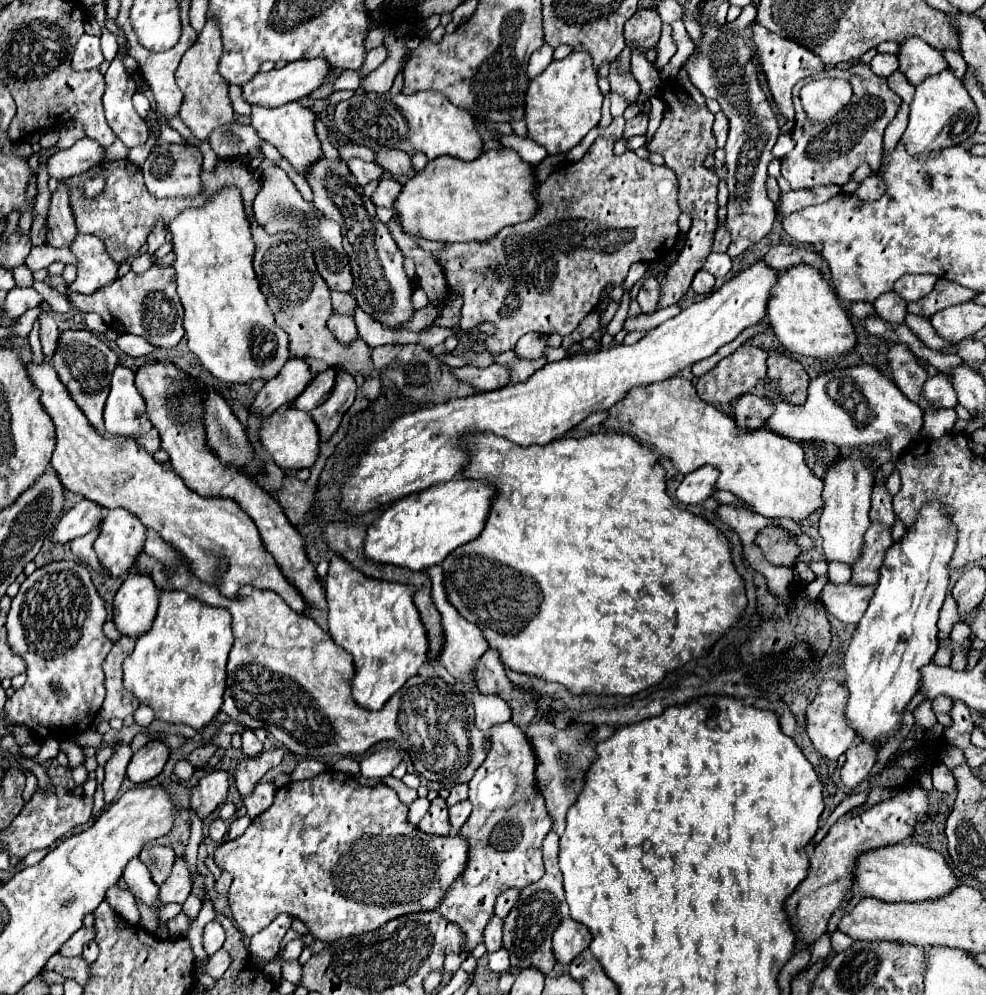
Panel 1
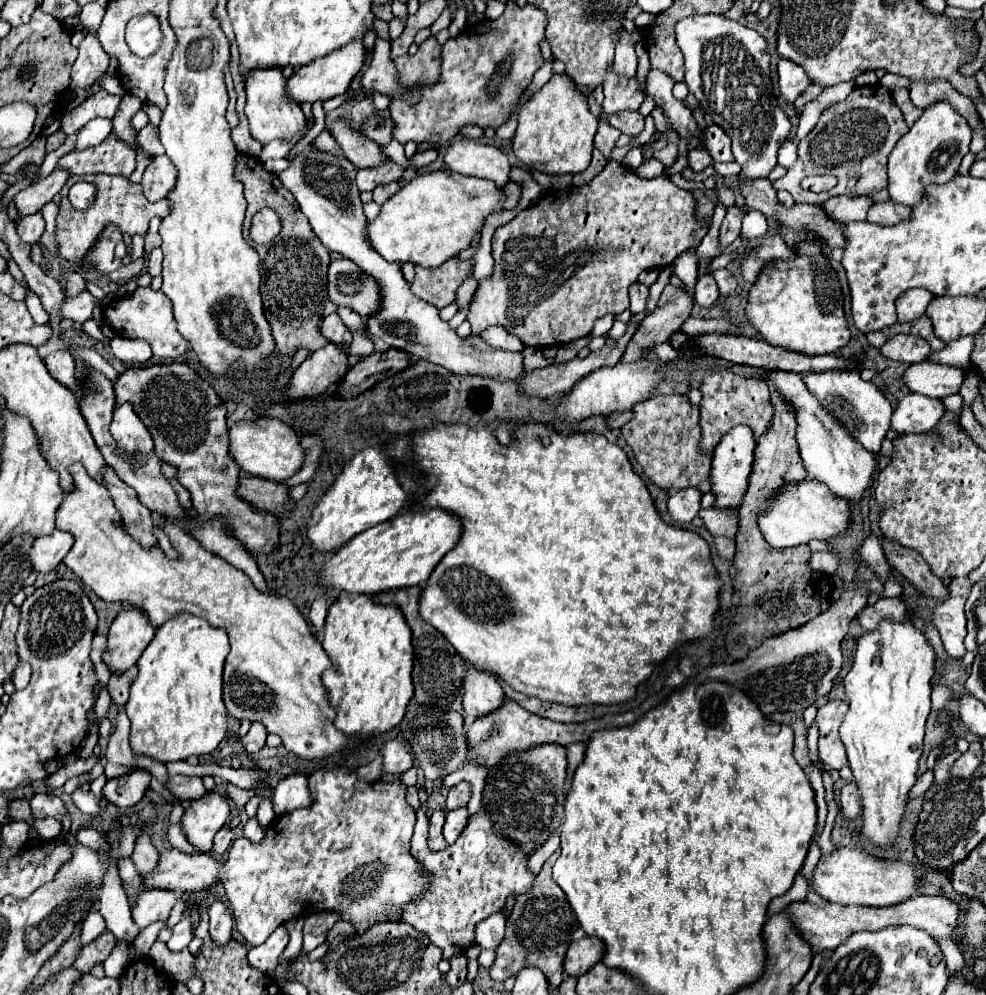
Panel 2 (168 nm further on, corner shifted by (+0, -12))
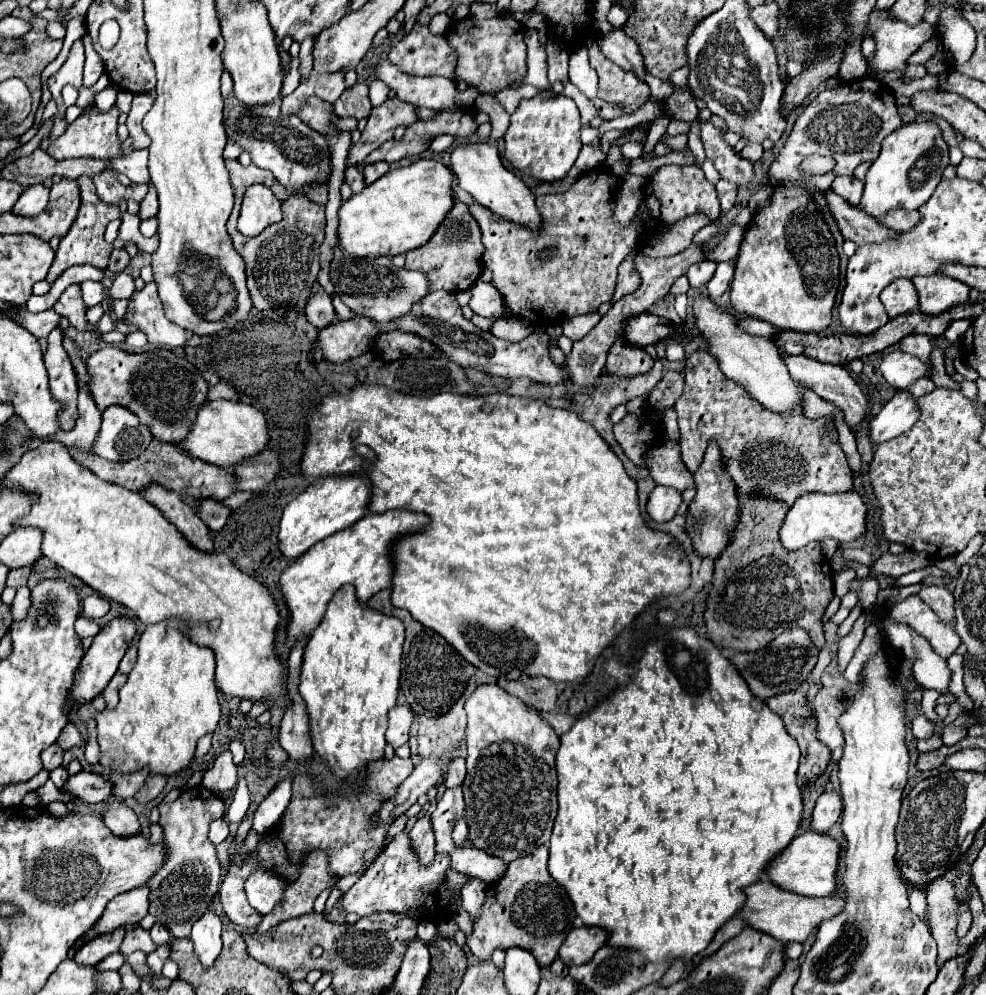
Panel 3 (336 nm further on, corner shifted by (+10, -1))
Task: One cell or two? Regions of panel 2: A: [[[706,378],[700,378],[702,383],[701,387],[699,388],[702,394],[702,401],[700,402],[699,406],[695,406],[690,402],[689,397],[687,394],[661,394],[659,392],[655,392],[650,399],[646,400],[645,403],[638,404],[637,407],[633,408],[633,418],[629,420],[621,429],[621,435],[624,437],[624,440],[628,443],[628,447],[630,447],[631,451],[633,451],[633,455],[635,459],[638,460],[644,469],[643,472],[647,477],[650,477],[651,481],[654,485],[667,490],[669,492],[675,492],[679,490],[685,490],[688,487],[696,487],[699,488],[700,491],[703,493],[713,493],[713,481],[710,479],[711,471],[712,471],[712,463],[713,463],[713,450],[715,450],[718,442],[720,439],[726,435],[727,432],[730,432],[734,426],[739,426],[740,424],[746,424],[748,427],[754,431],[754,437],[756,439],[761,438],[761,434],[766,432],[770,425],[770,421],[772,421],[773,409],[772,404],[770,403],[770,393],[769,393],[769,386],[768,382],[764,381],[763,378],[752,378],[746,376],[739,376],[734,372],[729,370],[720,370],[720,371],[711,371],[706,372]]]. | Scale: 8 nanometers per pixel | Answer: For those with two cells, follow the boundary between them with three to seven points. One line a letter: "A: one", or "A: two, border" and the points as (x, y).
A: two, border (699, 406), (698, 424), (701, 430), (699, 447), (704, 452), (712, 453)

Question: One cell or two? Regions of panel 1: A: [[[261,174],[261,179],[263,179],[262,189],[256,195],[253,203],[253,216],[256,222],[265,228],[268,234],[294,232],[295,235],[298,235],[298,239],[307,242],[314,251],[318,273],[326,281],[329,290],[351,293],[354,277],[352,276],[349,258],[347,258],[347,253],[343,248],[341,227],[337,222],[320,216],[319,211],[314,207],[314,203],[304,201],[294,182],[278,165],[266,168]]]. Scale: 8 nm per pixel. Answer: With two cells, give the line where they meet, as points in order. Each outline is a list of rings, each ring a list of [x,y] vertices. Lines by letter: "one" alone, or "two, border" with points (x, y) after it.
A: one

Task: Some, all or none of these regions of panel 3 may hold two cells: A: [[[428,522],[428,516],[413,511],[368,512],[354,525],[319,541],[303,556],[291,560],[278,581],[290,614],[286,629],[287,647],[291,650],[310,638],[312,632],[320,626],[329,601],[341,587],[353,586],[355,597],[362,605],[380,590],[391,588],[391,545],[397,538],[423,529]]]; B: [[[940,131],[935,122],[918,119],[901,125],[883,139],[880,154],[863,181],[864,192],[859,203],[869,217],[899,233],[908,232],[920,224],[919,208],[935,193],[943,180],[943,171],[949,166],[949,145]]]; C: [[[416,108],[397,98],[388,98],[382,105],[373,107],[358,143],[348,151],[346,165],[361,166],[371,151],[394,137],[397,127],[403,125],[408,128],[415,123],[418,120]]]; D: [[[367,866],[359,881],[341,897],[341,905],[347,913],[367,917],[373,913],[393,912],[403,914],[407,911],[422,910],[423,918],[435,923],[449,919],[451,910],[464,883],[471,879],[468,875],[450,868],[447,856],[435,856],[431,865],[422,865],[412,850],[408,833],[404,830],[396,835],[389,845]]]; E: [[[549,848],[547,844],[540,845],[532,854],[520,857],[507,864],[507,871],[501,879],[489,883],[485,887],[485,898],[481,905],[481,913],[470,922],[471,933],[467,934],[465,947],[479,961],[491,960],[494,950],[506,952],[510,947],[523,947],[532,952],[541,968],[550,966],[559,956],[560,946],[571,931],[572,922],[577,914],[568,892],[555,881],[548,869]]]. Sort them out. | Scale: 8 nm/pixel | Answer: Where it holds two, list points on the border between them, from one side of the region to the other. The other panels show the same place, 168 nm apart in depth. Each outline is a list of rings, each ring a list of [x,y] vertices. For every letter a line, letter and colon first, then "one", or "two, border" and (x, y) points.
A: one
B: two, border (918, 210), (896, 207), (877, 219)
C: one
D: one
E: one

